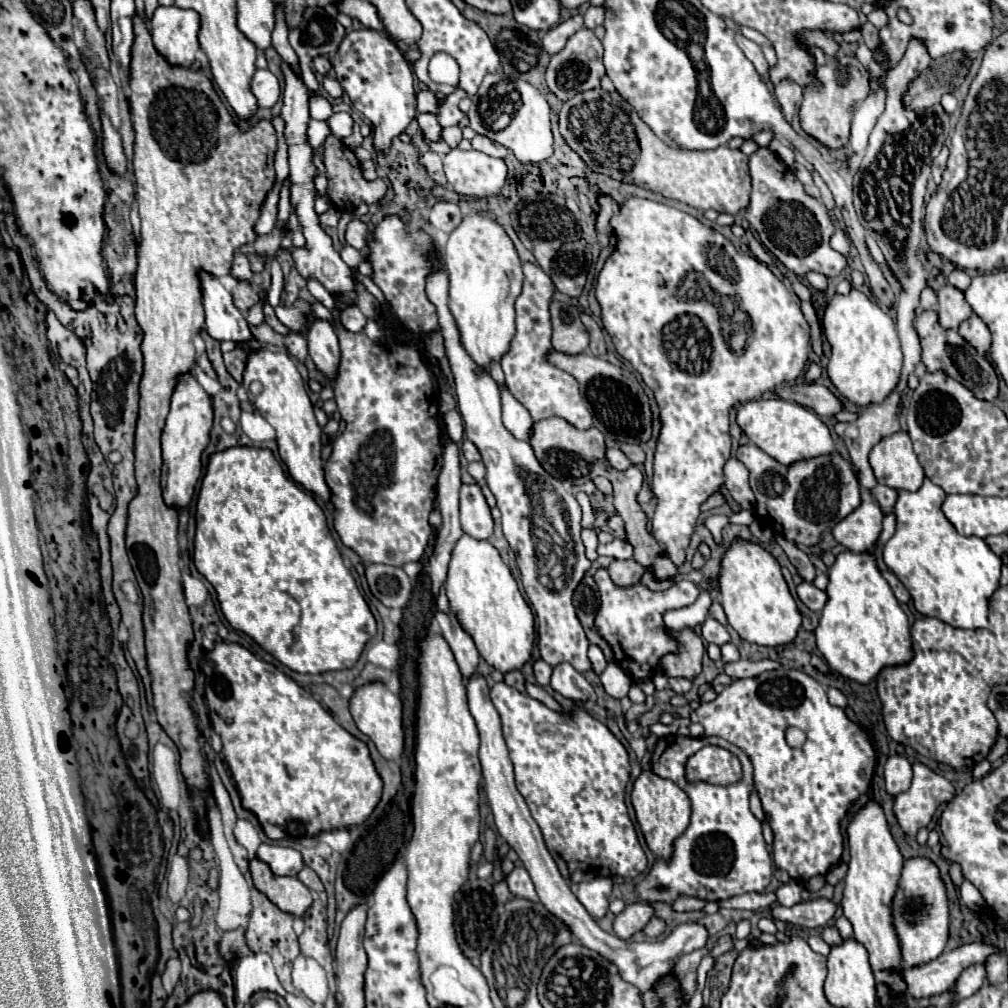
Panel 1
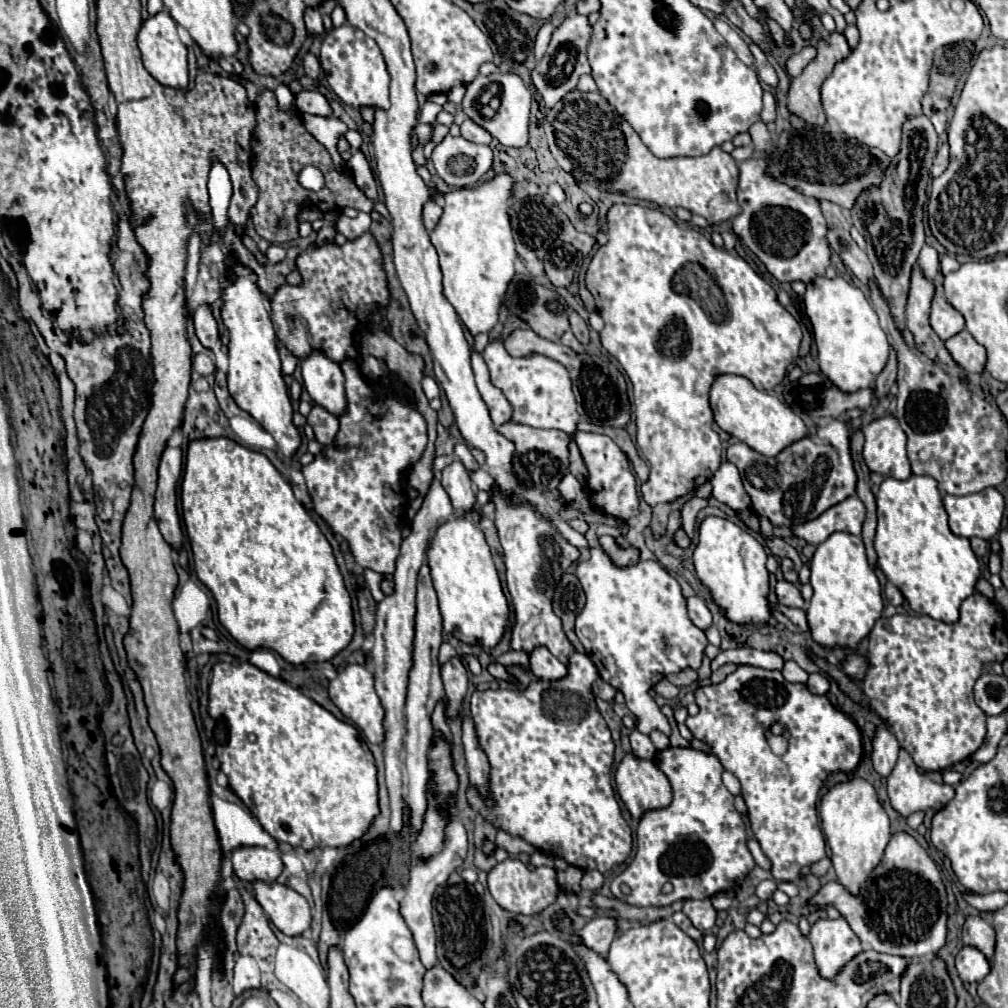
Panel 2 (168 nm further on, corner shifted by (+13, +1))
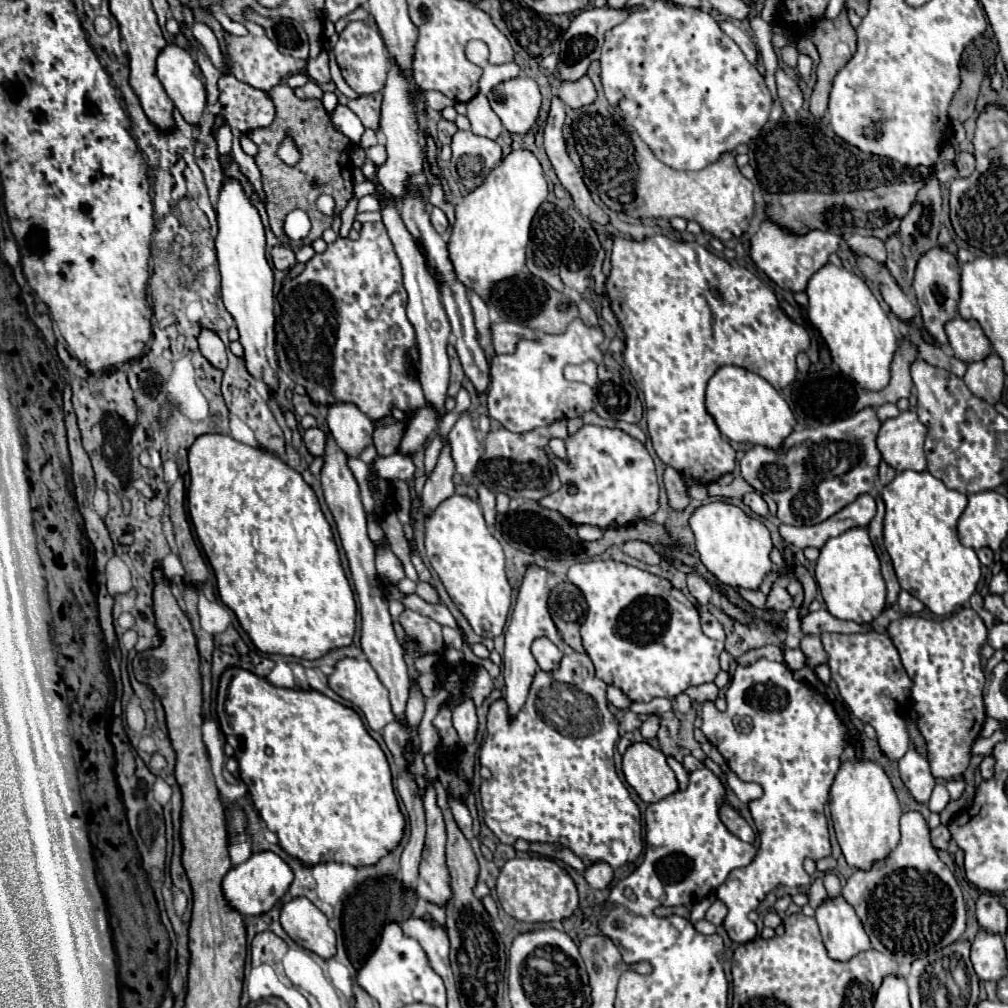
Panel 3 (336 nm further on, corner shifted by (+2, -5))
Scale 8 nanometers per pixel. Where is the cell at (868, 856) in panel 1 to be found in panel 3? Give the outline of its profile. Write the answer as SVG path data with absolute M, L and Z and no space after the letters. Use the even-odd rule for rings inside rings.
M856 758L840 764L840 770L830 786L828 804L836 830L838 844L846 862L854 868L868 870L874 862L884 860L900 840L900 802L884 768L872 760Z

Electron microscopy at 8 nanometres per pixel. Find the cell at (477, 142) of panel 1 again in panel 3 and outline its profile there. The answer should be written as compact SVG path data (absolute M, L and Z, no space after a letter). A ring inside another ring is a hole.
M476 94L466 106L468 106L468 120L472 122L472 132L496 140L502 132L502 122L500 118L496 118L496 114L492 114L488 98L484 94Z

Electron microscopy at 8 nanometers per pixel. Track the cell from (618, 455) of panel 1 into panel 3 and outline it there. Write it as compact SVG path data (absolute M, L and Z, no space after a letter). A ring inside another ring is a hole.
M584 424L576 434L566 436L566 462L556 458L544 446L550 462L556 466L562 488L538 500L540 506L560 512L572 524L592 524L598 528L620 528L638 518L650 518L658 508L658 480L654 460L646 446L620 428L604 428ZM568 482L578 486L578 492L568 494Z

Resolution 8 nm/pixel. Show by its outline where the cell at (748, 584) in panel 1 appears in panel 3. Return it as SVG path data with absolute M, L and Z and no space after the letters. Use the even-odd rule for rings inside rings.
M724 500L702 504L692 512L688 524L694 532L700 560L718 578L718 582L728 584L732 588L758 588L762 578L772 570L770 532L760 520L750 518L740 506L728 504Z

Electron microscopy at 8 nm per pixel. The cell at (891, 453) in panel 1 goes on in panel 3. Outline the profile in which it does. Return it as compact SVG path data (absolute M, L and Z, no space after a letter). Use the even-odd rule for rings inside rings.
M906 410L882 424L878 434L878 450L896 472L922 472L926 470L924 438L926 426L918 420L918 414L914 410Z

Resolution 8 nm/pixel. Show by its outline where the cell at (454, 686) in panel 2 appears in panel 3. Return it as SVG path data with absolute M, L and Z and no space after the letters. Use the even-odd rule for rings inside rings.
M466 700L460 706L456 706L454 714L452 714L452 720L454 720L454 728L460 736L460 742L462 744L472 744L474 738L476 738L476 732L478 732L478 718L476 718L474 702Z

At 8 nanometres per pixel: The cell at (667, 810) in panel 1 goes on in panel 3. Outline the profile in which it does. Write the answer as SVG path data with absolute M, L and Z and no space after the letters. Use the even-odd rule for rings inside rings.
M634 742L622 756L622 772L638 796L652 804L678 790L676 776L660 748L650 742Z

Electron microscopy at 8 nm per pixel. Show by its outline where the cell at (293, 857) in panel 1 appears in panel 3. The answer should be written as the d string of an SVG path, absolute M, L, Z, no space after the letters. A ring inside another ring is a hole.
M274 852L252 854L242 866L232 868L226 874L226 878L222 882L224 898L228 898L228 902L232 902L232 910L240 910L240 914L244 918L262 916L262 914L268 914L280 902L280 898L288 892L292 880L294 880L294 874L292 874L290 866Z

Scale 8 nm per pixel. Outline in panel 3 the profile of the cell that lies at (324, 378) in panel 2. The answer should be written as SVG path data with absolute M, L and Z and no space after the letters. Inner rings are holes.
M354 404L328 406L328 428L348 458L358 458L372 444L374 424Z

